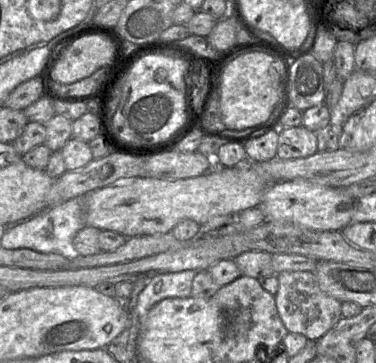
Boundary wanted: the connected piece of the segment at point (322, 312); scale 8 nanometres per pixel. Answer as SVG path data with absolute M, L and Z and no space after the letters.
M283 271L277 275L279 289L275 297L277 310L286 329L317 341L342 318L342 302L323 292L311 271Z

